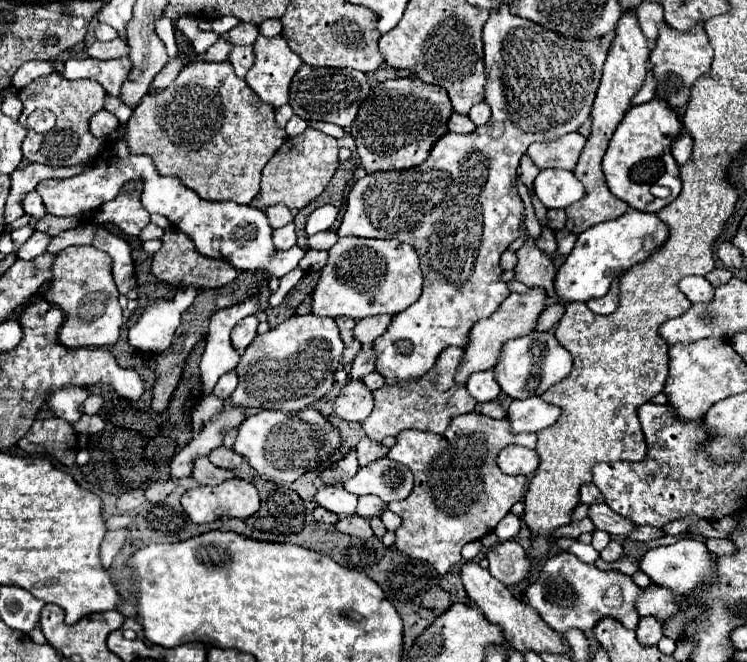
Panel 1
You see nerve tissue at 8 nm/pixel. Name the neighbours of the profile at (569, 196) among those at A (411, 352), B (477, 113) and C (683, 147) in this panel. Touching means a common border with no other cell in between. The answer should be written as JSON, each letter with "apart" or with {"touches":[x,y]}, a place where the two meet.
{"A":{"touches":[557,168]},"B":"apart","C":"apart"}

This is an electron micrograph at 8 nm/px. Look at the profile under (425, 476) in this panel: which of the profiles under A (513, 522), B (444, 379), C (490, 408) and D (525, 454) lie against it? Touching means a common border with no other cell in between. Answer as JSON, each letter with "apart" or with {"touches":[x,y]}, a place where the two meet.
{"A":{"touches":[500,520]},"B":{"touches":[432,432]},"C":{"touches":[492,417]},"D":{"touches":[501,467]}}

